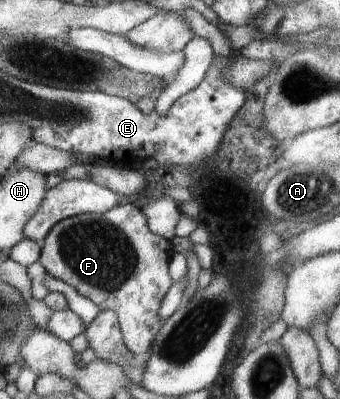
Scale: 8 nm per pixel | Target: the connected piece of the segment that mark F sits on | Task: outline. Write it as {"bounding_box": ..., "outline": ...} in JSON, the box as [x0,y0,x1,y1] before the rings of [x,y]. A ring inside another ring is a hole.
{"bounding_box":[38,202,173,354],"outline":[[[129,202],[115,204],[103,214],[81,213],[61,219],[44,236],[38,261],[47,275],[71,286],[99,310],[113,310],[125,346],[133,354],[141,354],[162,324],[157,311],[172,284],[168,263],[173,253],[170,240],[151,234],[145,215]]]}

